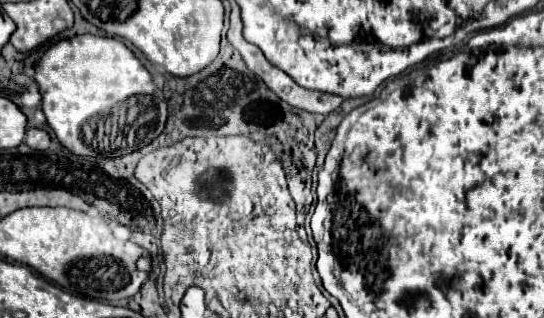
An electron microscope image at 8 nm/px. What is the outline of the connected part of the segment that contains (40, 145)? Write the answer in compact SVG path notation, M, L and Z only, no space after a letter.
M28 129L24 143L30 145L32 149L42 151L42 149L48 149L48 145L50 145L50 135L48 135L44 129Z

